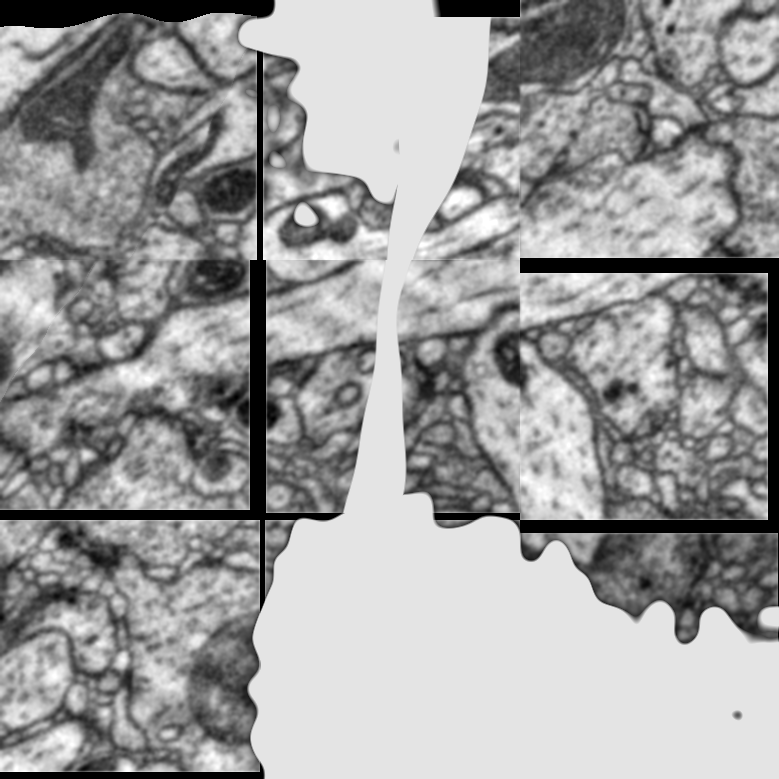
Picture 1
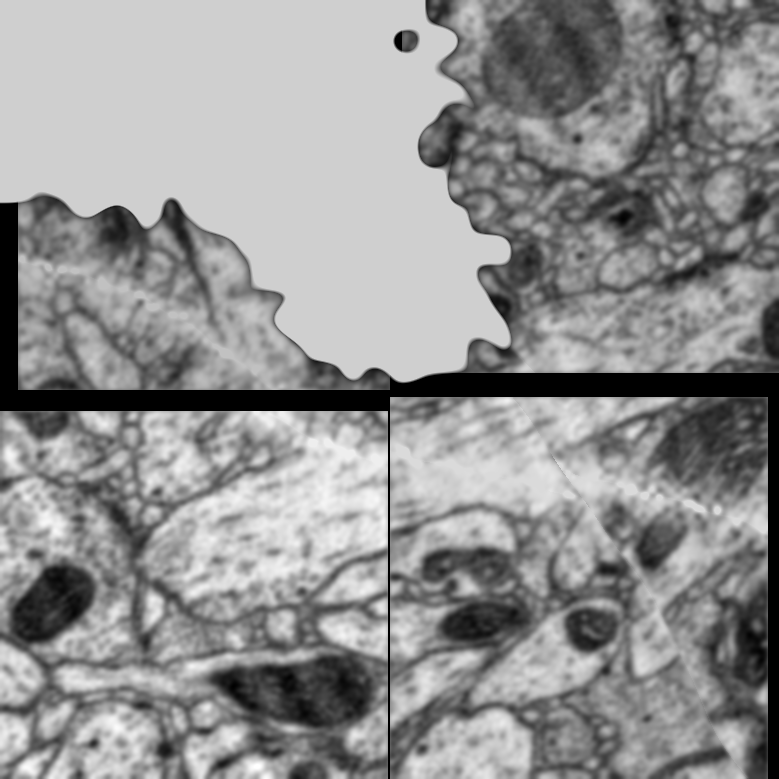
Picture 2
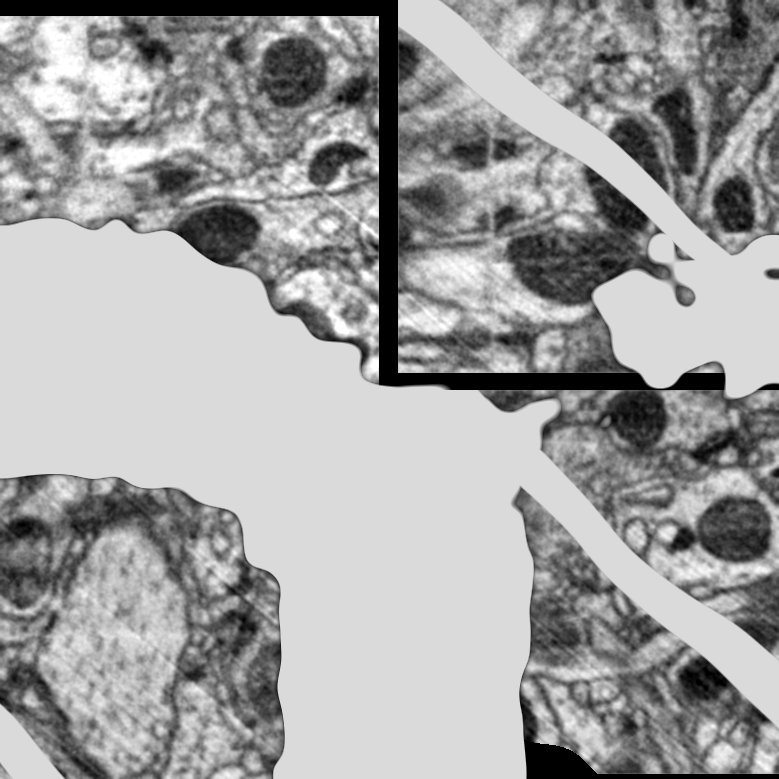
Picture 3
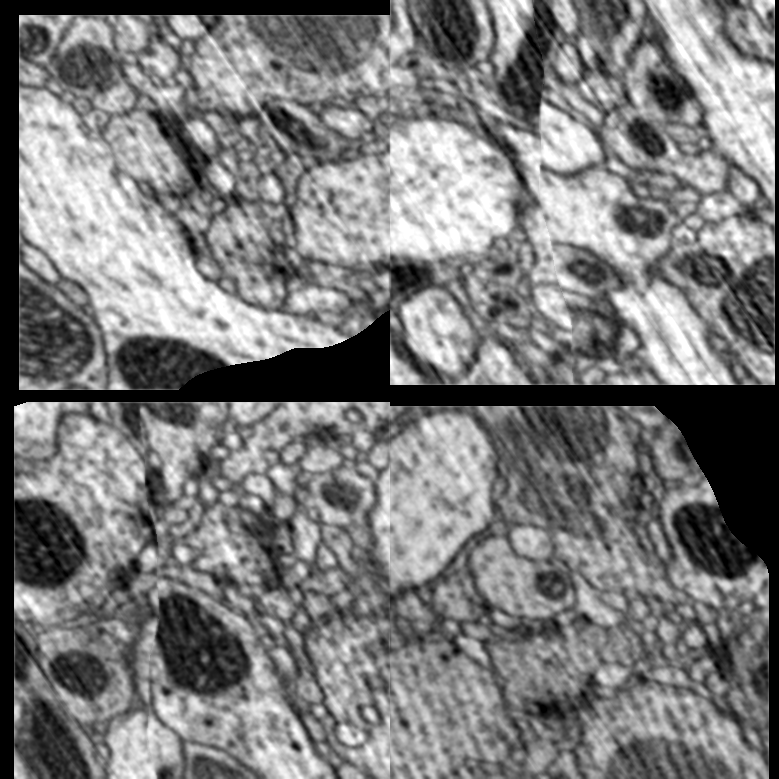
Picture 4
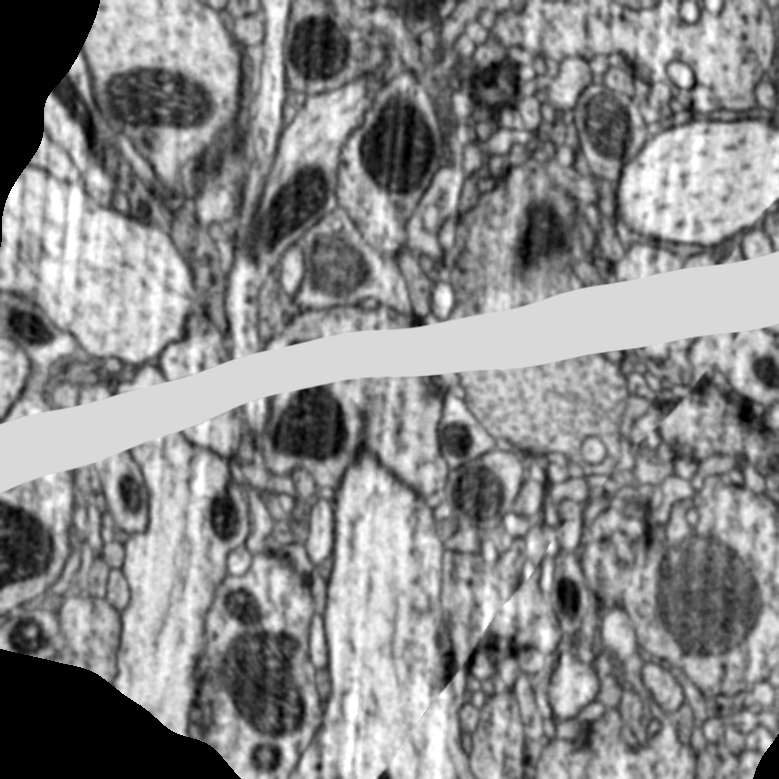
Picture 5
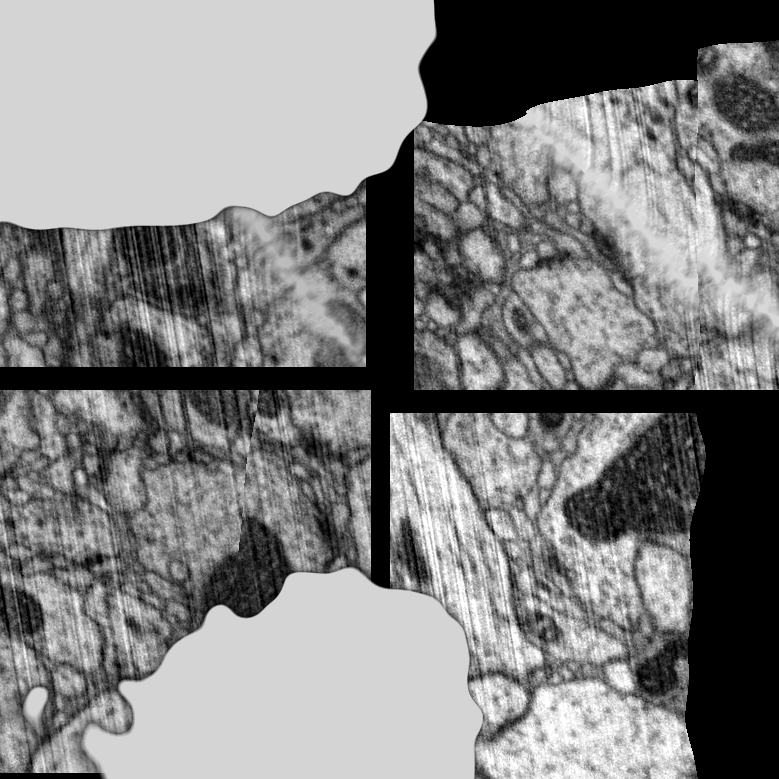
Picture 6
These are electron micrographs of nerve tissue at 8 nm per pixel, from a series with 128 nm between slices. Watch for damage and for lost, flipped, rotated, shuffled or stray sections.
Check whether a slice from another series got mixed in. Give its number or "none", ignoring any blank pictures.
3

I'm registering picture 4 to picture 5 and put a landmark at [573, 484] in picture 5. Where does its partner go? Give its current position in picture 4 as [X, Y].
[506, 771]

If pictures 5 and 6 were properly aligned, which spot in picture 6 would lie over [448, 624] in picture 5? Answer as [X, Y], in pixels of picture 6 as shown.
[618, 287]

